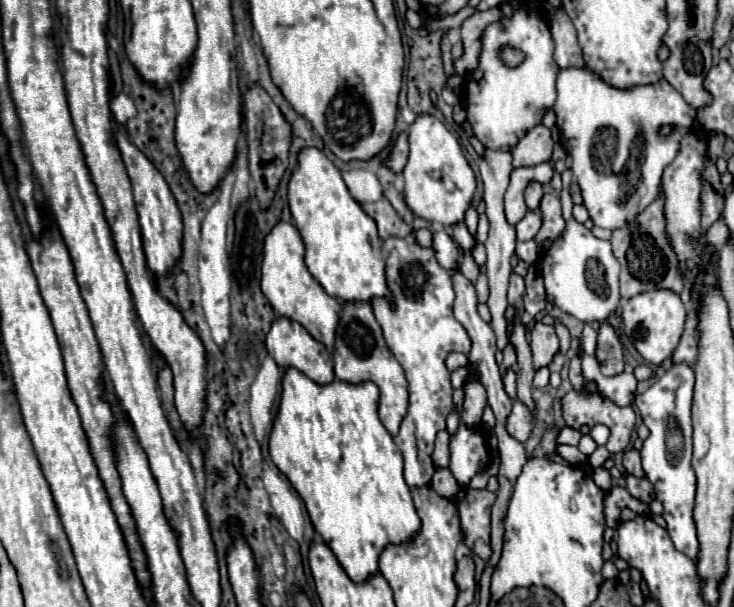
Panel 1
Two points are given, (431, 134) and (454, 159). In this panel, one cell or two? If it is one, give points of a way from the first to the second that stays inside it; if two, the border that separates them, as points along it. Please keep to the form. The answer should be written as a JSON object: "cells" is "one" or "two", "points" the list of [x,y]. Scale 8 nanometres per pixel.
{"cells":"one","points":[[448,140]]}

